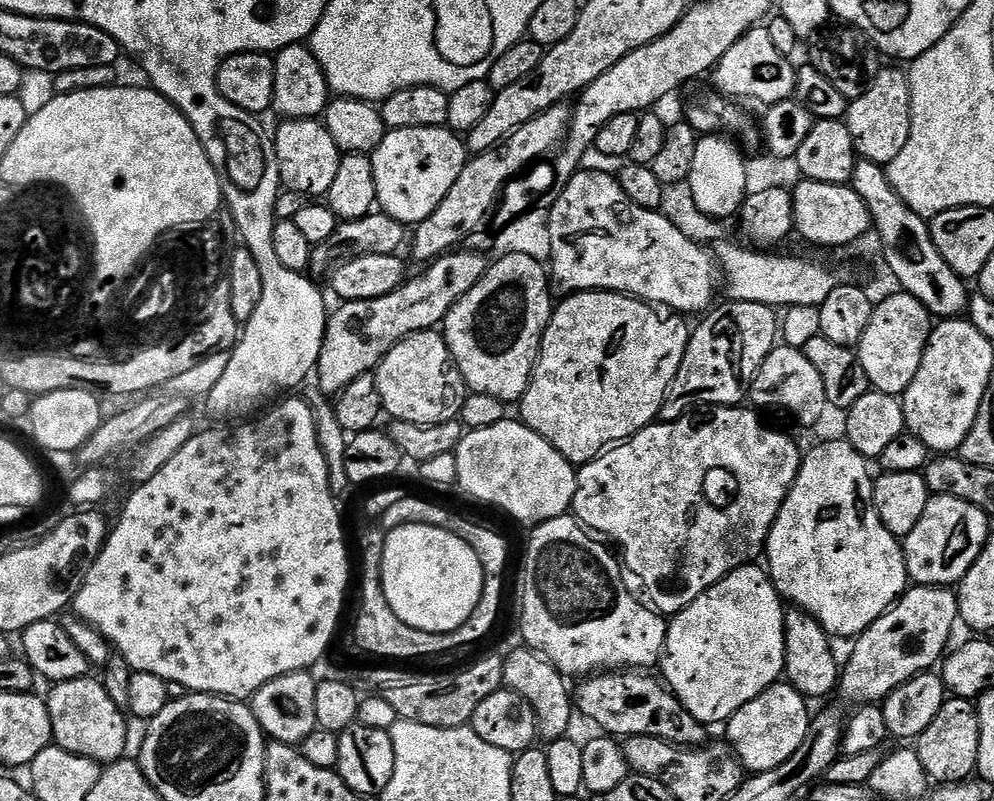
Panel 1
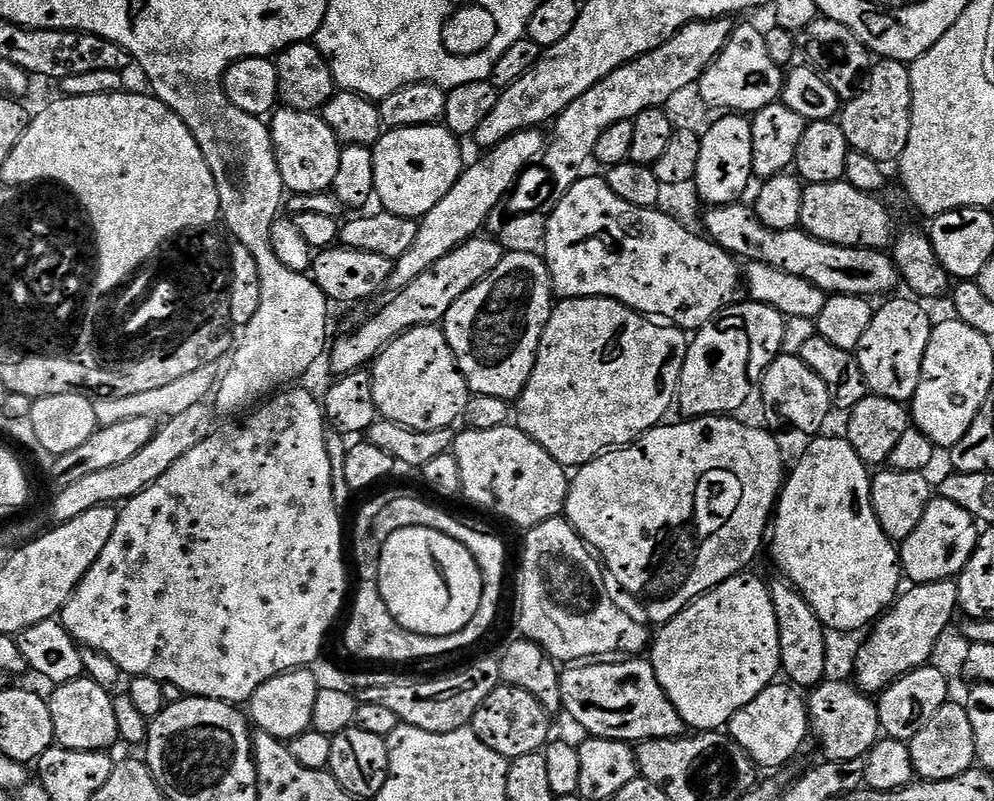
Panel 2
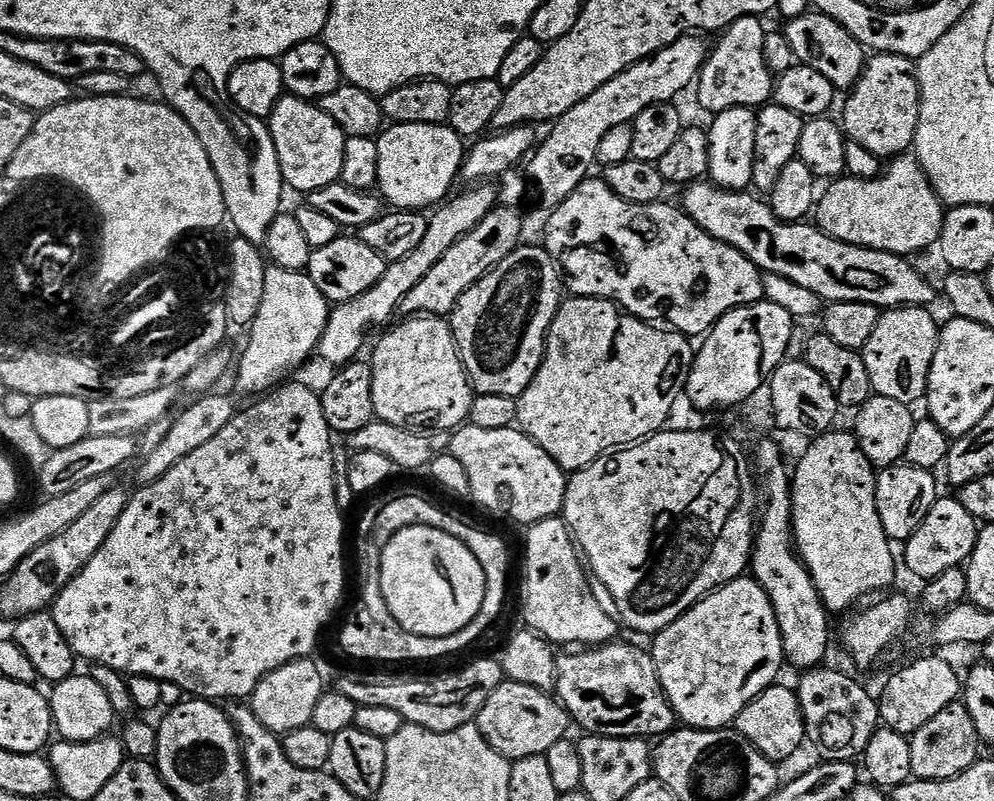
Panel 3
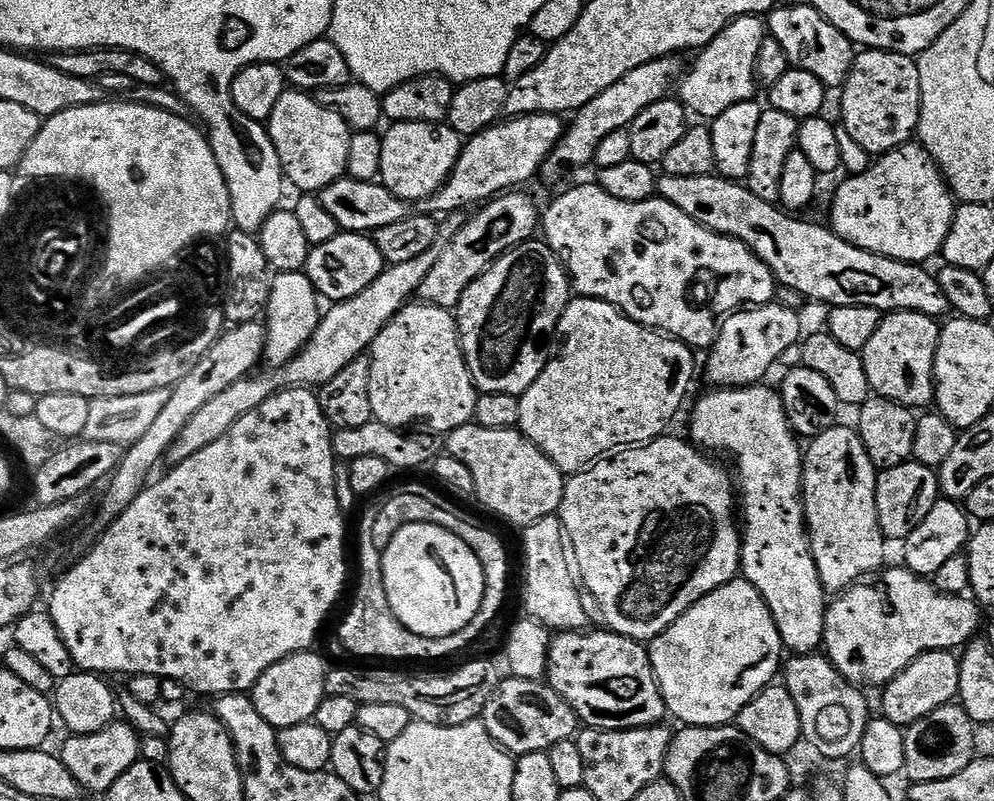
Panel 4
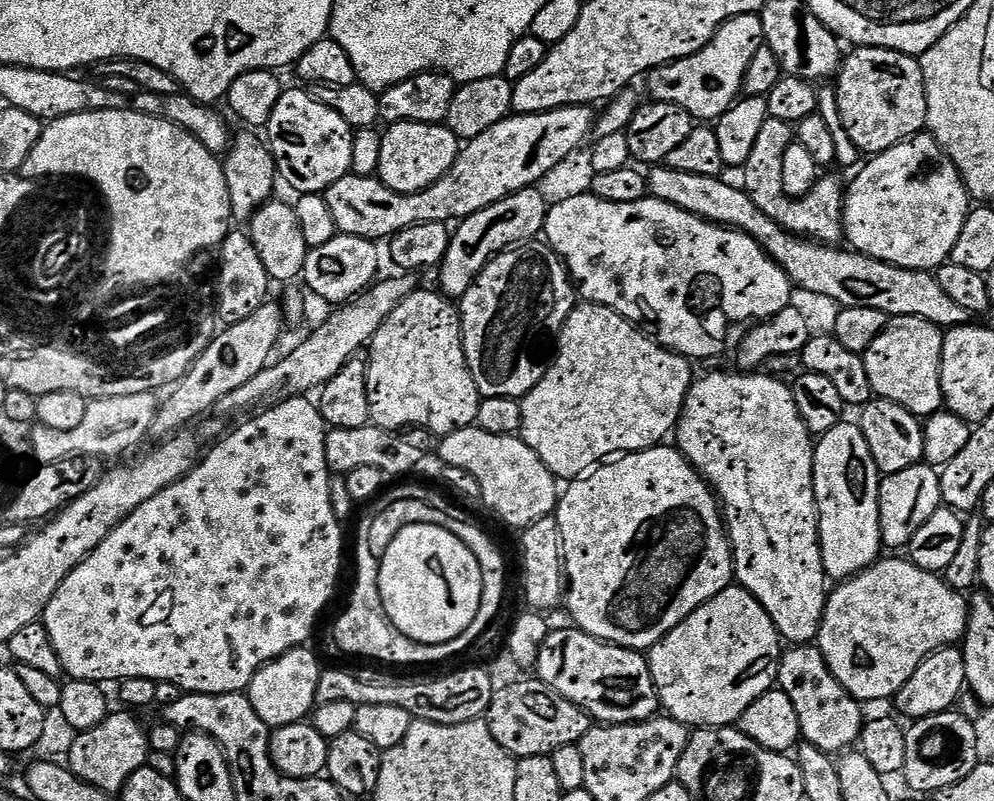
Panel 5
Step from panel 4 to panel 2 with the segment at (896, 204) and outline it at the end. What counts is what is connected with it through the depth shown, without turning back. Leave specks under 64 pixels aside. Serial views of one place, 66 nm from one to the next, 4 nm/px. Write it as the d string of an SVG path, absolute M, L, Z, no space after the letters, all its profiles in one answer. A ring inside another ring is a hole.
M844 180L829 184L809 184L802 198L800 228L827 244L847 248L887 249L894 240L892 216L880 199L879 195L858 190Z

